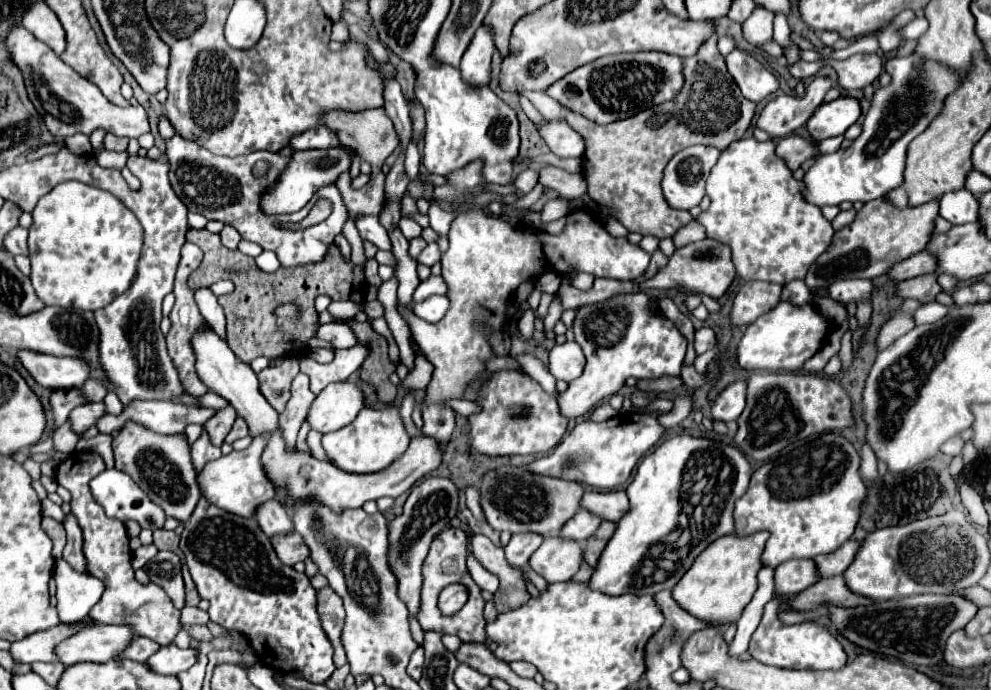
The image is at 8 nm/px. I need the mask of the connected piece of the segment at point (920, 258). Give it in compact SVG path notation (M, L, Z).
M923 250L911 258L907 258L905 262L899 262L899 266L893 266L889 270L889 276L895 280L907 280L907 278L915 278L927 272L935 272L935 258L931 256L929 250Z

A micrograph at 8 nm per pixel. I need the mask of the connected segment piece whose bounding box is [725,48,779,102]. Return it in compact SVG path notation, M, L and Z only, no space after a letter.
M735 48L731 54L727 54L725 60L729 74L747 100L761 102L779 88L777 78L751 54Z

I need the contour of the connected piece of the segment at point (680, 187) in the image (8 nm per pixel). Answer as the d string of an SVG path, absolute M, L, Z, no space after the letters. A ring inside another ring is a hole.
M689 146L677 152L663 174L663 194L671 208L691 210L705 196L705 182L719 160L719 150L713 146Z

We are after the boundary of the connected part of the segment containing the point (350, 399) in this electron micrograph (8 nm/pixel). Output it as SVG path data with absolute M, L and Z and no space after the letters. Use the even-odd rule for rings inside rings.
M335 382L321 390L315 398L307 420L313 430L333 432L349 422L365 408L365 394L355 382Z

